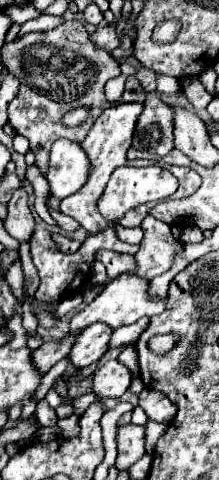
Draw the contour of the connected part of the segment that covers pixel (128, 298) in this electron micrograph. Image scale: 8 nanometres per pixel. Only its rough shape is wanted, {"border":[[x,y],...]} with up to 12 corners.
{"border":[[136,273],[110,281],[72,317],[76,333],[96,321],[130,325],[160,315],[166,297],[150,295]]}

